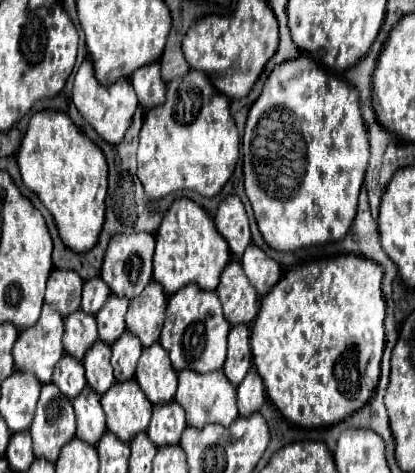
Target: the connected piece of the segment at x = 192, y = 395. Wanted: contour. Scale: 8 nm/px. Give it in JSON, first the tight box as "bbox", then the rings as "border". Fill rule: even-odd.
{"bbox":[175,370,239,428],"border":[[[181,370],[179,372],[179,386],[175,400],[183,406],[187,414],[187,424],[195,428],[203,428],[205,424],[223,424],[229,426],[239,414],[237,414],[237,392],[235,386],[225,378],[225,374],[211,372],[211,374],[199,374],[195,370]]]}

